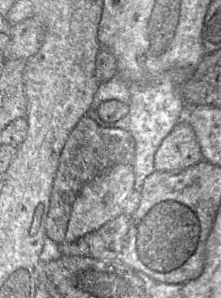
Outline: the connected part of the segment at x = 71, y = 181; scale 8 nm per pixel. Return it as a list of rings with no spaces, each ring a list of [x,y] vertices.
[[[88,115],[82,117],[70,133],[61,152],[52,184],[46,234],[60,244],[65,241],[67,223],[73,203],[84,185],[118,164],[133,164],[134,139],[128,130],[103,127]]]

